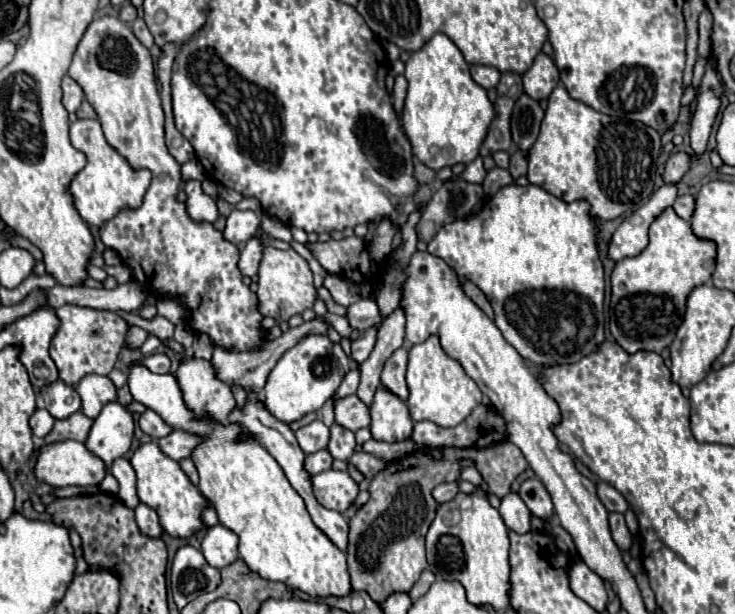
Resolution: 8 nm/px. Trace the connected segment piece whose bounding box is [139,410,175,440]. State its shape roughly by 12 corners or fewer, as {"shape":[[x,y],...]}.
{"shape":[[147,410],[139,426],[153,440],[169,436],[175,428],[165,424],[157,412]]}

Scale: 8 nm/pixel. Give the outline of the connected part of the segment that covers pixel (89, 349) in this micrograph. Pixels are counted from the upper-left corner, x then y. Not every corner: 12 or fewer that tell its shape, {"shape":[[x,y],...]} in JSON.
{"shape":[[57,308],[59,378],[107,376],[127,322],[115,312]]}

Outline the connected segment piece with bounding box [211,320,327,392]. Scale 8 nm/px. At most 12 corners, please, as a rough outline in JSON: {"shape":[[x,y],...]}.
{"shape":[[321,320],[289,328],[263,350],[213,350],[211,364],[229,388],[263,392],[277,360],[309,334]]}

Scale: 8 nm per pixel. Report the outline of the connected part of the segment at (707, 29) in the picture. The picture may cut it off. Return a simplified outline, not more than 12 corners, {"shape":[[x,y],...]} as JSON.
{"shape":[[705,8],[699,16],[699,56],[711,50],[713,14]]}

